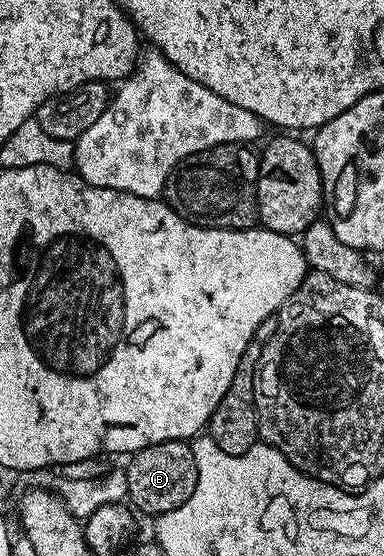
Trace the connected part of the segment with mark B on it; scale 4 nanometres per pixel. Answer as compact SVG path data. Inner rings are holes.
M168 441L143 447L132 454L127 463L127 483L129 484L128 500L134 510L142 509L145 513L160 515L173 511L186 503L195 491L199 471L196 469L193 447L189 441Z

